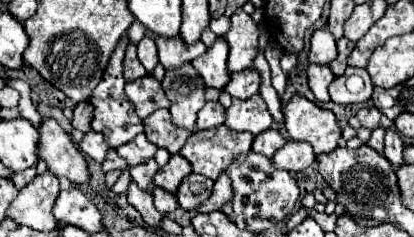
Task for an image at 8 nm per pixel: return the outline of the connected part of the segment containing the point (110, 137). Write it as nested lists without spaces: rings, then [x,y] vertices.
[[[121,37],[121,39],[123,41],[117,43],[117,49],[113,51],[113,57],[109,59],[109,65],[107,65],[107,69],[105,69],[99,85],[93,89],[93,93],[89,97],[89,103],[95,107],[91,129],[103,133],[107,145],[113,147],[113,149],[117,149],[117,147],[133,141],[143,131],[141,119],[137,117],[137,113],[133,109],[133,103],[123,93],[123,87],[125,87],[125,79],[123,79],[123,55],[125,55],[125,47],[127,47],[129,39],[127,37]]]

